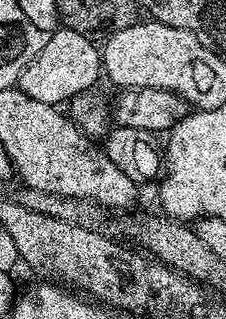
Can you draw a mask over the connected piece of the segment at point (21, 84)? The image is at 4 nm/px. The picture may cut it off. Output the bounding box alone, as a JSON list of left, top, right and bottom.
[16,28,103,107]

